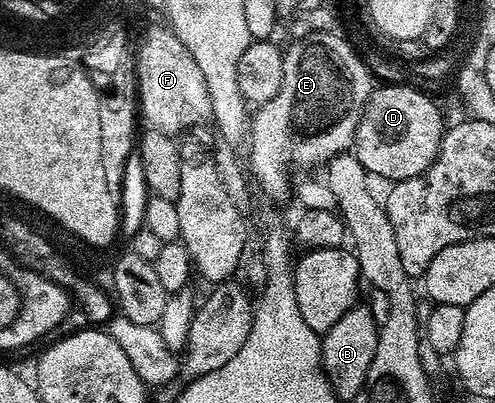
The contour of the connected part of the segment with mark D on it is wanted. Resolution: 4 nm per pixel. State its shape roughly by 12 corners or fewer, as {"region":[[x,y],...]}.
{"region":[[405,82],[374,87],[351,149],[370,177],[423,174],[441,112]]}

